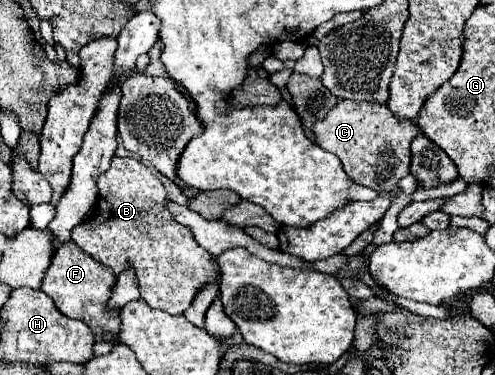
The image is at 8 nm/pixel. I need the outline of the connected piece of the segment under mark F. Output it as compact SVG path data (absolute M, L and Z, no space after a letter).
M66 241L66 245L60 245L52 257L52 265L42 281L42 291L52 297L62 315L82 319L86 325L90 325L94 337L104 339L104 335L112 335L114 341L118 341L118 309L108 309L114 285L116 277L110 273L110 269L106 269L106 265L94 261L94 257L88 257L88 253L82 253L74 241Z

